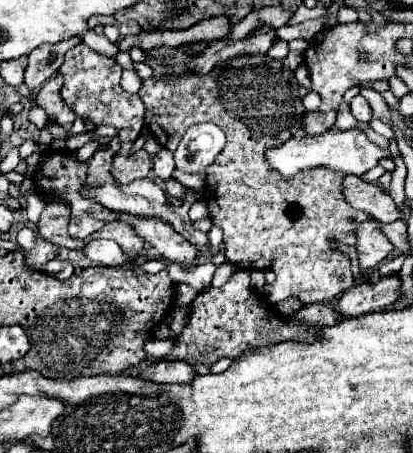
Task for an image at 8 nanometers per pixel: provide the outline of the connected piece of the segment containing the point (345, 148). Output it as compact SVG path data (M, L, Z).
M331 129L323 135L315 135L315 137L307 137L307 139L289 139L285 145L269 149L267 151L267 163L281 173L283 179L291 179L293 175L313 169L313 167L329 167L333 171L343 171L343 173L353 173L353 175L363 175L369 169L373 169L381 159L391 159L391 151L389 149L381 149L379 145L375 145L373 141L367 139L367 135L361 129L347 129L347 131L339 131L339 129Z

